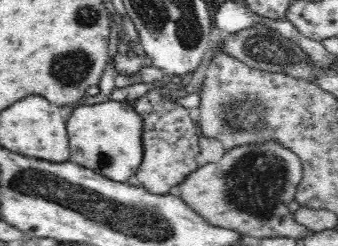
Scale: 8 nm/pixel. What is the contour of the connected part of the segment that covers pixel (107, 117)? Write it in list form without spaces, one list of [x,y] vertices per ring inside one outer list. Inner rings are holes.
[[[109,100],[96,105],[80,105],[71,112],[67,122],[71,160],[110,180],[128,183],[144,156],[143,129],[141,116],[130,103]]]

